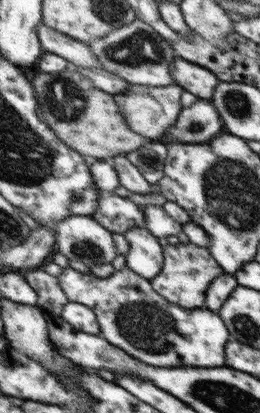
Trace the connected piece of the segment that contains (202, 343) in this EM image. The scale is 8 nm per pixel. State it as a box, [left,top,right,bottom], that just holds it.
[58,267,229,368]

